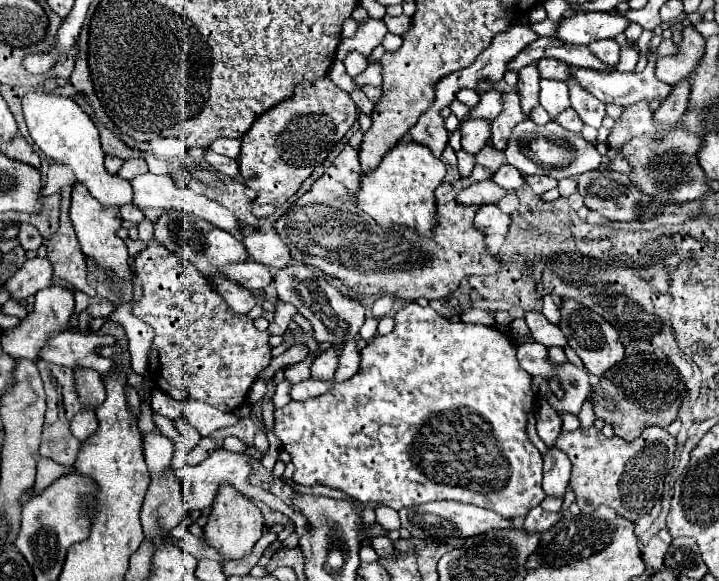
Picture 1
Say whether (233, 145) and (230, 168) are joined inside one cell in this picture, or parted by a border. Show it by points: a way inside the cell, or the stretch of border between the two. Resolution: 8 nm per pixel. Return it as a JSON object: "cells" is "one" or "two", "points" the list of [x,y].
{"cells":"two","points":[[209,148],[213,152],[216,152],[217,154],[228,156],[232,159],[236,159]]}

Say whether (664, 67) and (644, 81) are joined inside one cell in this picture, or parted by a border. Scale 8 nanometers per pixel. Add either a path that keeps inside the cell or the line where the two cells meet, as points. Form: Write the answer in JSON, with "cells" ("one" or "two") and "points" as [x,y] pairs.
{"cells":"two","points":[[673,86],[664,83],[662,80],[658,79],[658,76],[655,76],[655,60],[657,57],[670,57],[675,55],[677,53],[676,45]]}

